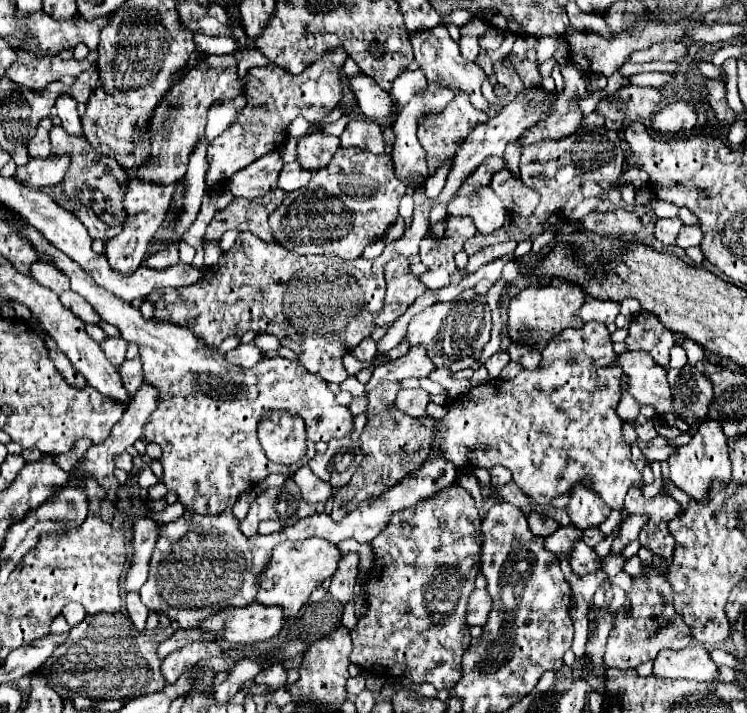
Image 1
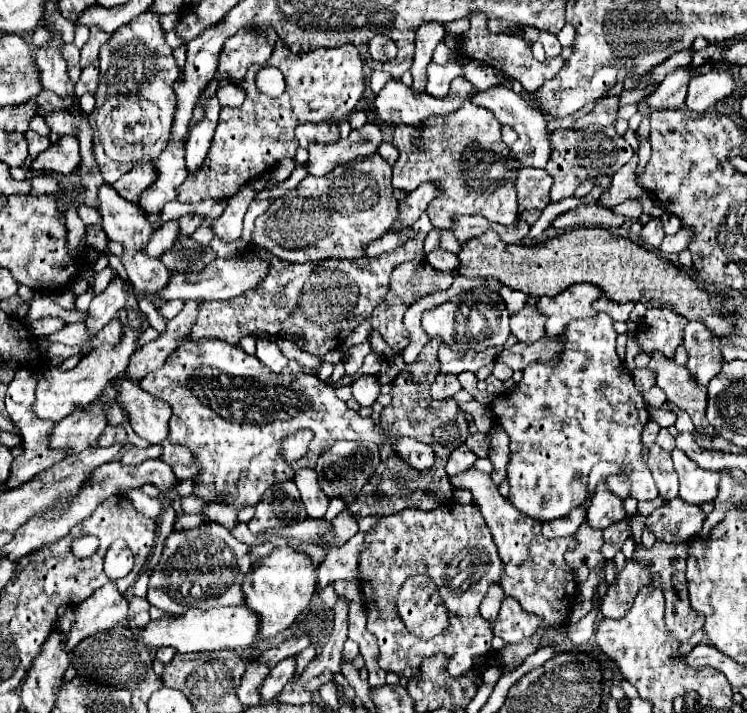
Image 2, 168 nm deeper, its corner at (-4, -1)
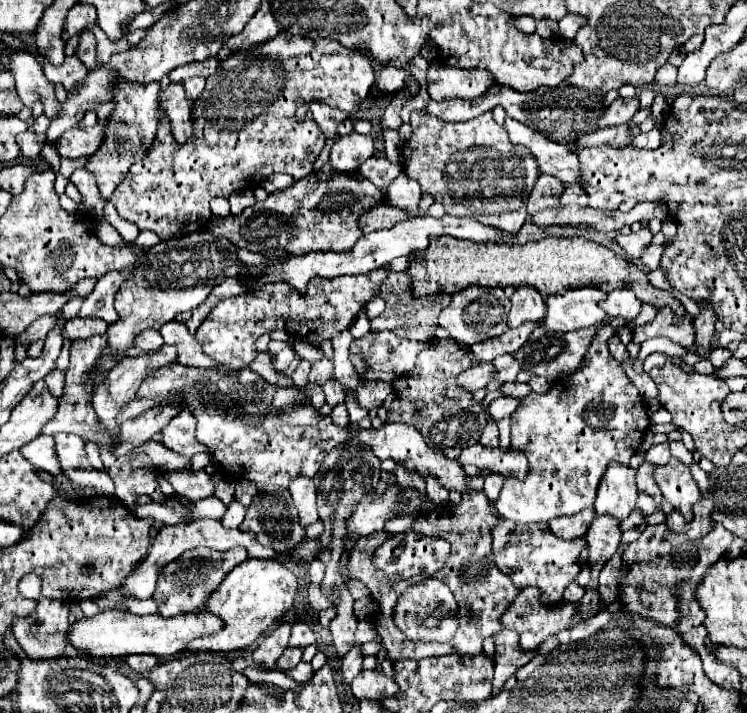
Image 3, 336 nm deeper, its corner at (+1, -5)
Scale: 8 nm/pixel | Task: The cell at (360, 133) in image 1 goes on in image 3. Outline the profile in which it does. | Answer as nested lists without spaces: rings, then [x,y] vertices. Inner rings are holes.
[[[352,132],[352,134],[336,138],[336,142],[330,150],[330,164],[336,170],[354,170],[364,160],[372,158],[372,154],[374,154],[372,136]]]

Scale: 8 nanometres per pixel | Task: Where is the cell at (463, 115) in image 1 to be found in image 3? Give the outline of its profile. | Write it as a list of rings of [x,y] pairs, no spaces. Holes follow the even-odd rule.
[[[416,110],[411,113],[410,126],[412,138],[404,142],[402,158],[406,174],[420,184],[422,194],[430,194],[434,202],[440,202],[446,208],[446,214],[450,216],[460,216],[460,218],[474,216],[480,218],[484,226],[494,226],[510,234],[516,234],[520,230],[520,226],[526,220],[526,198],[540,172],[538,164],[534,162],[534,156],[526,148],[510,144],[506,128],[494,122],[492,112],[480,114],[466,122],[444,122],[440,118],[432,118],[428,114],[423,114],[423,111]]]

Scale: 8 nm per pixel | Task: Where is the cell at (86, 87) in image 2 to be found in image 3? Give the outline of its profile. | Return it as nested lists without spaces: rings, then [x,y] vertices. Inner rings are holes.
[[[66,56],[64,64],[59,67],[52,66],[46,58],[41,57],[40,61],[46,78],[50,82],[62,84],[66,92],[74,90],[74,86],[78,86],[82,78],[90,74],[90,70],[78,60],[78,56]]]

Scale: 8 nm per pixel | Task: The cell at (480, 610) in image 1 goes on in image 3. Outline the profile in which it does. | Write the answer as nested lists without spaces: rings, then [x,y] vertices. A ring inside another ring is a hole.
[[[526,588],[522,590],[522,594],[516,598],[516,602],[506,610],[506,614],[502,614],[500,622],[504,624],[504,628],[508,630],[516,630],[518,632],[518,644],[522,650],[534,650],[540,642],[544,642],[548,636],[554,636],[558,634],[572,618],[574,612],[582,612],[584,618],[590,618],[594,616],[596,612],[600,610],[600,598],[598,598],[598,592],[586,592],[584,598],[578,602],[578,604],[568,604],[568,602],[560,602],[556,606],[542,606],[542,602],[538,602],[538,590],[534,588]]]

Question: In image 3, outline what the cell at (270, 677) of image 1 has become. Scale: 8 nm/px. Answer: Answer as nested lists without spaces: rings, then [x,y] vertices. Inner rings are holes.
[[[286,648],[276,662],[276,670],[292,670],[302,658],[302,648]]]

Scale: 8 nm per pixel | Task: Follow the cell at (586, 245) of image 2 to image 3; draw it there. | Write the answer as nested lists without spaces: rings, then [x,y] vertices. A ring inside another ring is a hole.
[[[450,236],[434,238],[424,252],[410,254],[412,264],[406,268],[406,274],[412,278],[414,296],[424,294],[456,294],[466,286],[534,286],[542,296],[564,294],[572,288],[594,286],[602,292],[614,292],[630,288],[638,300],[654,306],[656,310],[670,308],[676,314],[684,314],[684,306],[674,294],[658,290],[650,284],[648,272],[640,270],[636,264],[624,256],[614,254],[610,248],[590,242],[586,238],[544,238],[538,242],[520,244],[474,244]]]

